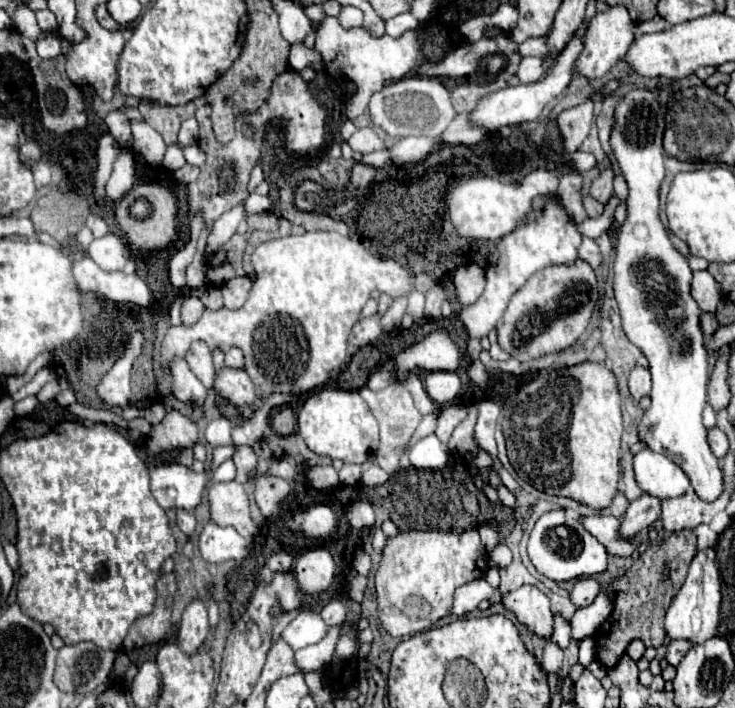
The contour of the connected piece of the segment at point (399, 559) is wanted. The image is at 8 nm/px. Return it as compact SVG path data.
M476 528L462 534L440 530L400 532L396 538L388 538L382 556L376 572L378 610L386 632L392 636L412 636L430 630L450 614L454 590L474 578L482 578L488 570Z

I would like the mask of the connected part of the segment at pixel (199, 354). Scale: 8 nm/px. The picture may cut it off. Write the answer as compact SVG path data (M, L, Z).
M194 342L186 354L186 362L194 376L206 386L214 386L214 366L212 366L212 352L204 342Z

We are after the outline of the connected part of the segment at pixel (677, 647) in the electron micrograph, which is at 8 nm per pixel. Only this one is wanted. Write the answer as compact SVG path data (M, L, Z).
M672 640L668 644L668 652L666 652L666 660L670 666L678 666L678 662L686 656L686 652L692 648L692 642L688 640Z

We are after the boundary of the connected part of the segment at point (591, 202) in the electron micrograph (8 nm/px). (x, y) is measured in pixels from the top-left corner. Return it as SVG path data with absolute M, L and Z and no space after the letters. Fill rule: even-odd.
M584 196L584 208L586 208L586 212L588 212L590 218L598 218L602 214L602 210L604 210L602 202L598 202L598 200L590 198L590 196Z

